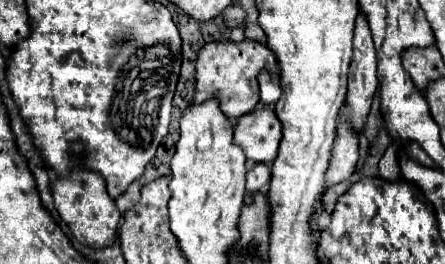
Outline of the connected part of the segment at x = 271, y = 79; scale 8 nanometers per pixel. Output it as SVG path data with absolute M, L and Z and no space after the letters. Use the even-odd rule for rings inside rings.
M261 70L259 76L259 88L261 88L261 102L265 106L273 106L279 96L281 96L281 84L279 84L279 76L277 74L271 74L267 70Z

